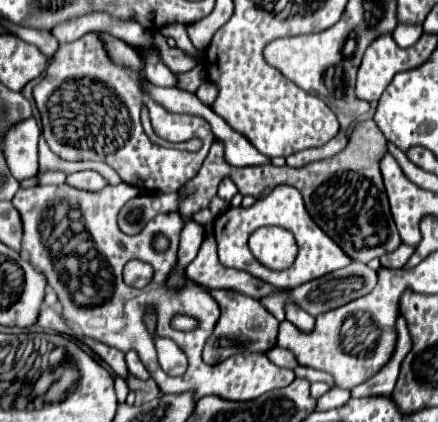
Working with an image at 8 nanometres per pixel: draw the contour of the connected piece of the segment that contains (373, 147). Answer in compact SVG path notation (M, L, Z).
M375 121L357 123L349 135L349 143L343 151L329 159L307 163L299 169L295 167L275 167L275 165L259 165L259 167L243 167L233 169L223 159L223 147L211 147L207 155L207 163L203 163L195 181L189 181L181 193L193 189L191 201L181 201L181 215L193 215L199 209L209 207L209 201L217 195L217 185L223 177L233 177L241 195L251 195L255 199L269 195L277 185L295 187L303 199L313 221L343 249L347 257L359 263L369 263L375 257L385 253L393 253L401 245L401 237L397 233L395 221L389 211L387 193L383 189L383 179L379 171L379 161L387 151L387 139L377 129Z

